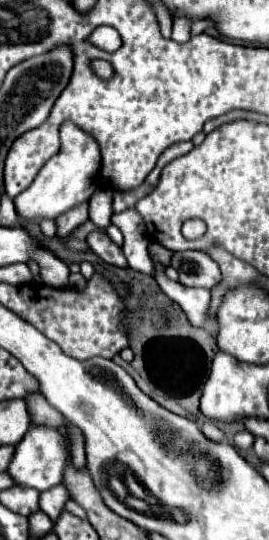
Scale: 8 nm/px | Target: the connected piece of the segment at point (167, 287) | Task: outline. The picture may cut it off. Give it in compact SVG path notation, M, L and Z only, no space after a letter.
M152 260L154 262L154 280L156 284L162 288L162 292L172 298L174 302L180 304L180 308L186 312L188 320L194 324L194 326L204 326L206 322L206 310L208 310L208 304L210 304L210 290L206 288L188 288L188 286L182 286L178 282L172 282L168 276L166 276L166 268Z

